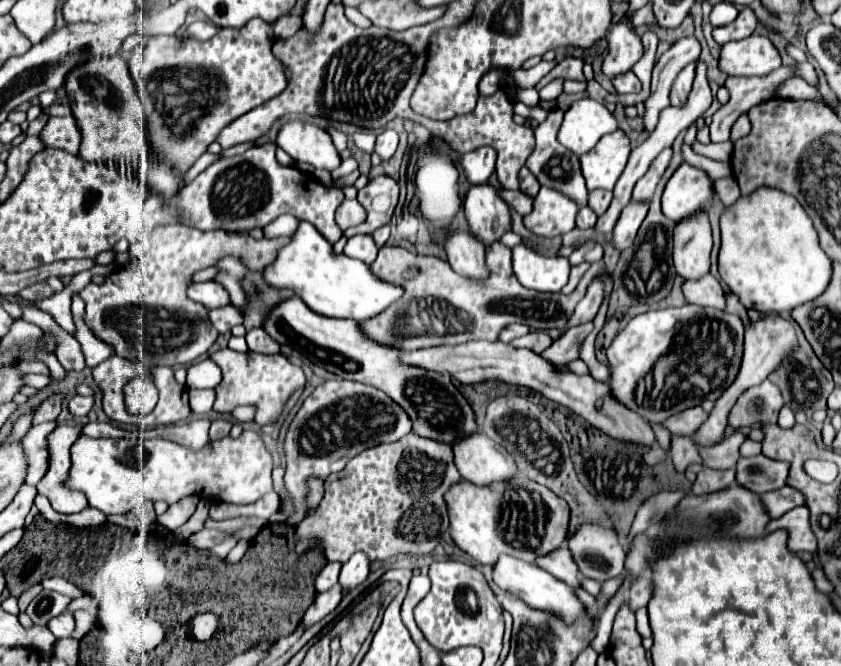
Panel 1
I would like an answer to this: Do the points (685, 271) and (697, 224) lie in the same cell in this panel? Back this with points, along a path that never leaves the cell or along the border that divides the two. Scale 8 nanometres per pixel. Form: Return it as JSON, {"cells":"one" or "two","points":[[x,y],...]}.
{"cells":"one","points":[[695,244]]}

